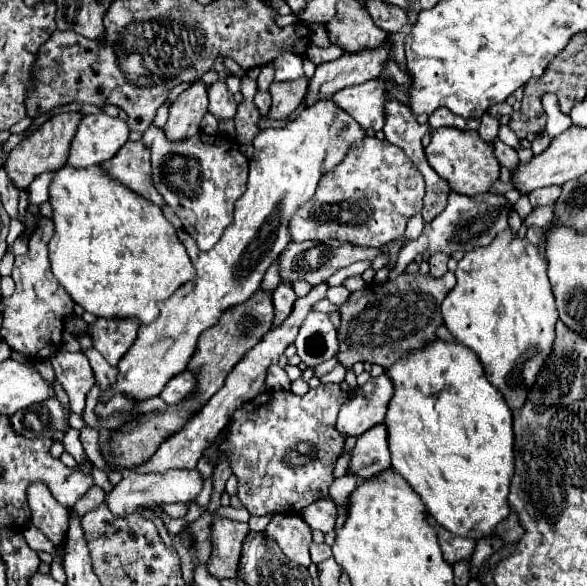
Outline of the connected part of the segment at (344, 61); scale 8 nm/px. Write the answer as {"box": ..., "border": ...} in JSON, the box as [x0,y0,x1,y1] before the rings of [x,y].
{"box":[303,45,389,107],"border":[[[381,45],[379,49],[365,53],[343,53],[339,59],[321,63],[315,75],[309,79],[307,95],[303,99],[305,107],[315,105],[315,101],[329,99],[337,91],[349,85],[365,83],[369,79],[377,79],[383,71],[385,59],[389,59],[389,45]]]}

